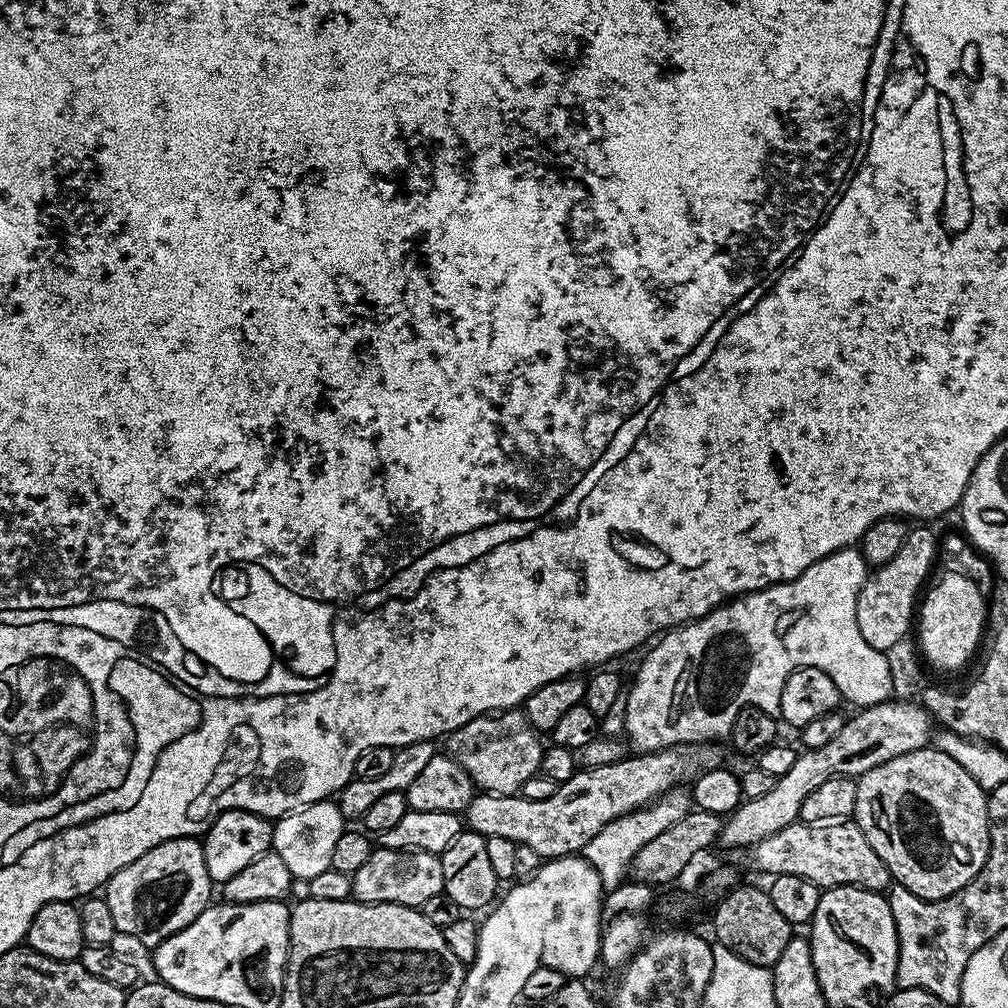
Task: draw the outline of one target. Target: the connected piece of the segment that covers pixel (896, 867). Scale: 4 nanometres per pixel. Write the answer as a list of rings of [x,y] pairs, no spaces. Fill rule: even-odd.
[[[935,746],[890,758],[856,780],[854,819],[895,883],[923,900],[944,900],[983,870],[988,858],[988,796]]]

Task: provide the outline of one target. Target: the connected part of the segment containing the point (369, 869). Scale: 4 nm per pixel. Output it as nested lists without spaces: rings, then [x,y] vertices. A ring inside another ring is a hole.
[[[377,847],[366,858],[360,869],[353,872],[351,899],[360,904],[397,904],[407,908],[423,909],[437,895],[444,891],[442,862],[434,852],[399,852],[393,848]]]

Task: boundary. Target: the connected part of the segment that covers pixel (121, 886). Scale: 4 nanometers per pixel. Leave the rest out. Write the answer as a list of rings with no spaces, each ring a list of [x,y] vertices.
[[[183,836],[154,846],[154,850],[115,872],[107,882],[106,899],[117,929],[123,935],[125,932],[147,946],[155,946],[209,907],[212,888],[214,881],[208,877],[203,843]]]

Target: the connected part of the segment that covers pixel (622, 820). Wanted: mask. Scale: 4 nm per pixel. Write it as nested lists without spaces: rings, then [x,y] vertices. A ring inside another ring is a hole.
[[[669,790],[655,802],[637,811],[629,812],[626,816],[619,816],[617,820],[607,824],[601,832],[594,834],[590,842],[586,842],[582,853],[583,859],[591,864],[605,889],[611,890],[625,883],[630,872],[629,865],[635,858],[636,852],[652,838],[657,838],[658,834],[662,834],[668,827],[674,826],[679,819],[683,818],[684,813],[689,811],[690,804],[686,796],[685,800],[680,790]]]

